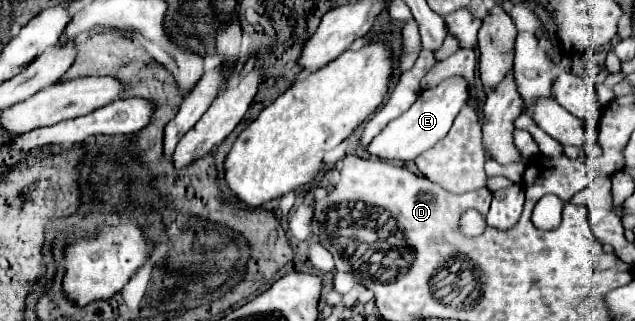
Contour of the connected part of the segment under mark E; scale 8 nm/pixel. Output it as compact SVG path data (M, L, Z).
M450 77L444 79L438 87L422 91L418 101L398 119L390 121L384 131L368 145L368 151L372 155L378 155L382 159L400 159L400 161L412 161L432 145L436 145L446 133L450 131L456 115L470 99L470 87L464 77Z

